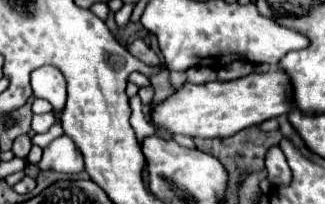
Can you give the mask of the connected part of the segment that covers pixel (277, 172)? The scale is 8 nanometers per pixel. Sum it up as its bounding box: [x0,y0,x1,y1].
[266,145,292,185]

